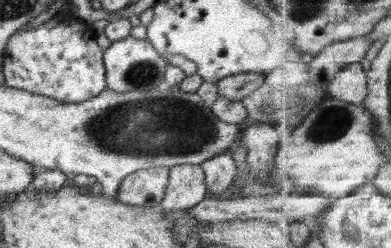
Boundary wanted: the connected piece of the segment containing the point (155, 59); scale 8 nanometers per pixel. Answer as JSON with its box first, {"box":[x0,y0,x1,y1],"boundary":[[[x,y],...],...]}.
{"box":[103,35,169,92],"boundary":[[[129,35],[123,40],[116,40],[112,42],[111,45],[104,50],[103,62],[106,68],[106,83],[109,90],[113,92],[147,92],[150,90],[155,90],[164,86],[165,70],[169,65],[166,60],[160,55],[155,47],[151,44],[149,40],[137,39]]]}

